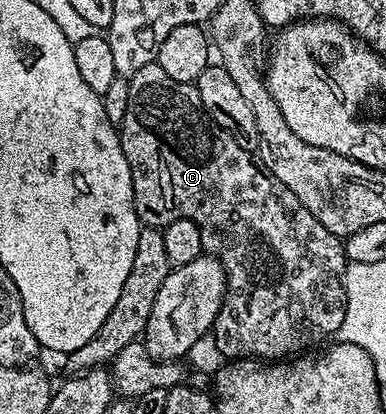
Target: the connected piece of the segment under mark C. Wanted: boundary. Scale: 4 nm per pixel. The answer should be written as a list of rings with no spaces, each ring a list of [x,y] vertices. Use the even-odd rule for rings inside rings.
[[[152,63],[141,67],[127,81],[127,106],[123,116],[123,124],[118,126],[119,142],[125,151],[125,159],[129,159],[129,171],[133,179],[133,203],[135,213],[140,222],[147,227],[165,227],[173,223],[176,216],[188,217],[201,231],[201,243],[204,254],[216,257],[223,265],[223,270],[227,272],[227,283],[223,295],[223,305],[219,308],[219,314],[213,326],[213,334],[216,337],[217,346],[227,359],[287,359],[292,355],[302,354],[310,345],[315,345],[318,341],[326,342],[327,336],[338,334],[341,327],[341,319],[345,317],[345,307],[343,306],[343,270],[347,268],[349,262],[345,252],[345,245],[335,234],[330,233],[323,224],[315,218],[309,210],[285,187],[285,183],[278,181],[275,176],[268,173],[266,168],[253,156],[252,150],[242,149],[203,109],[201,95],[197,95],[194,84],[181,83],[173,79],[166,71],[161,71],[157,63]]]

